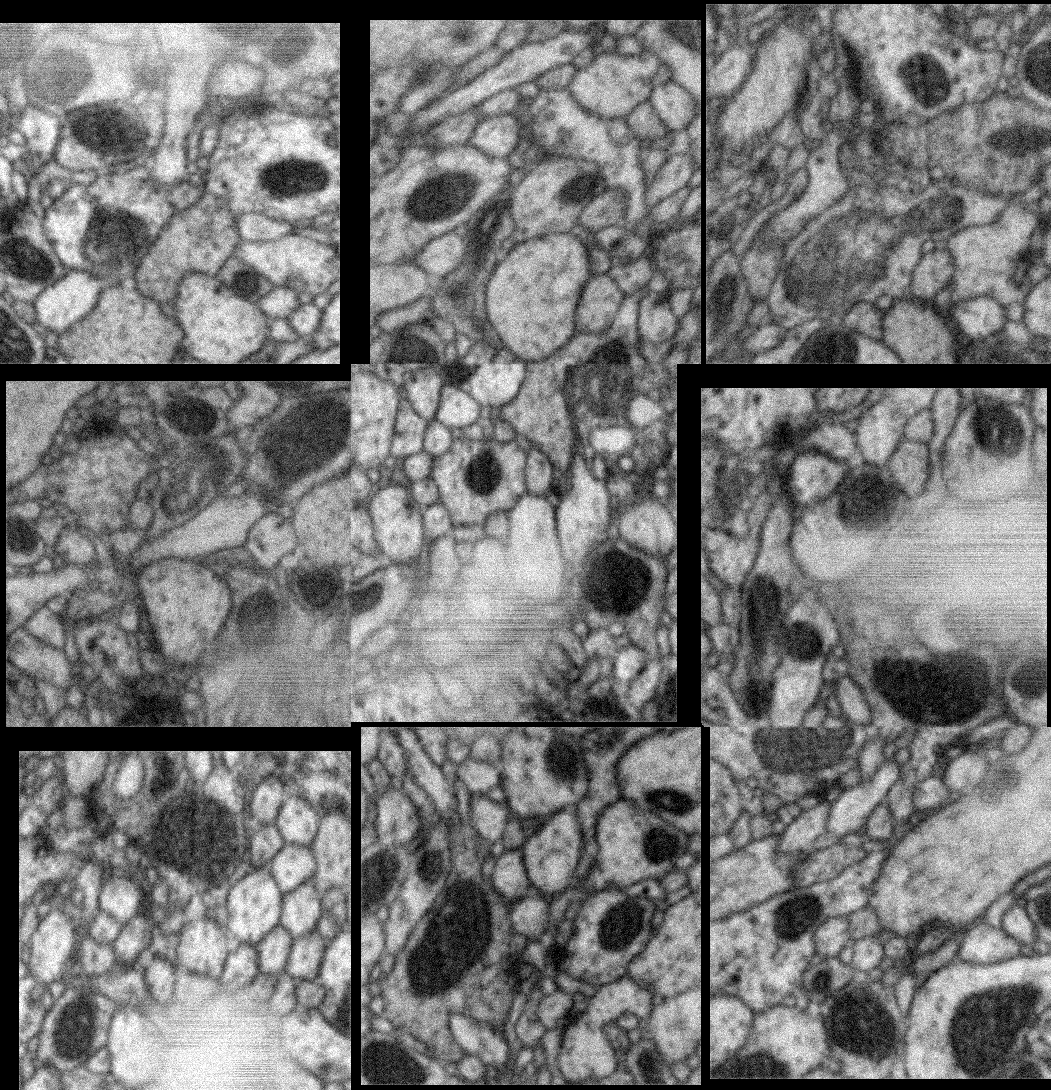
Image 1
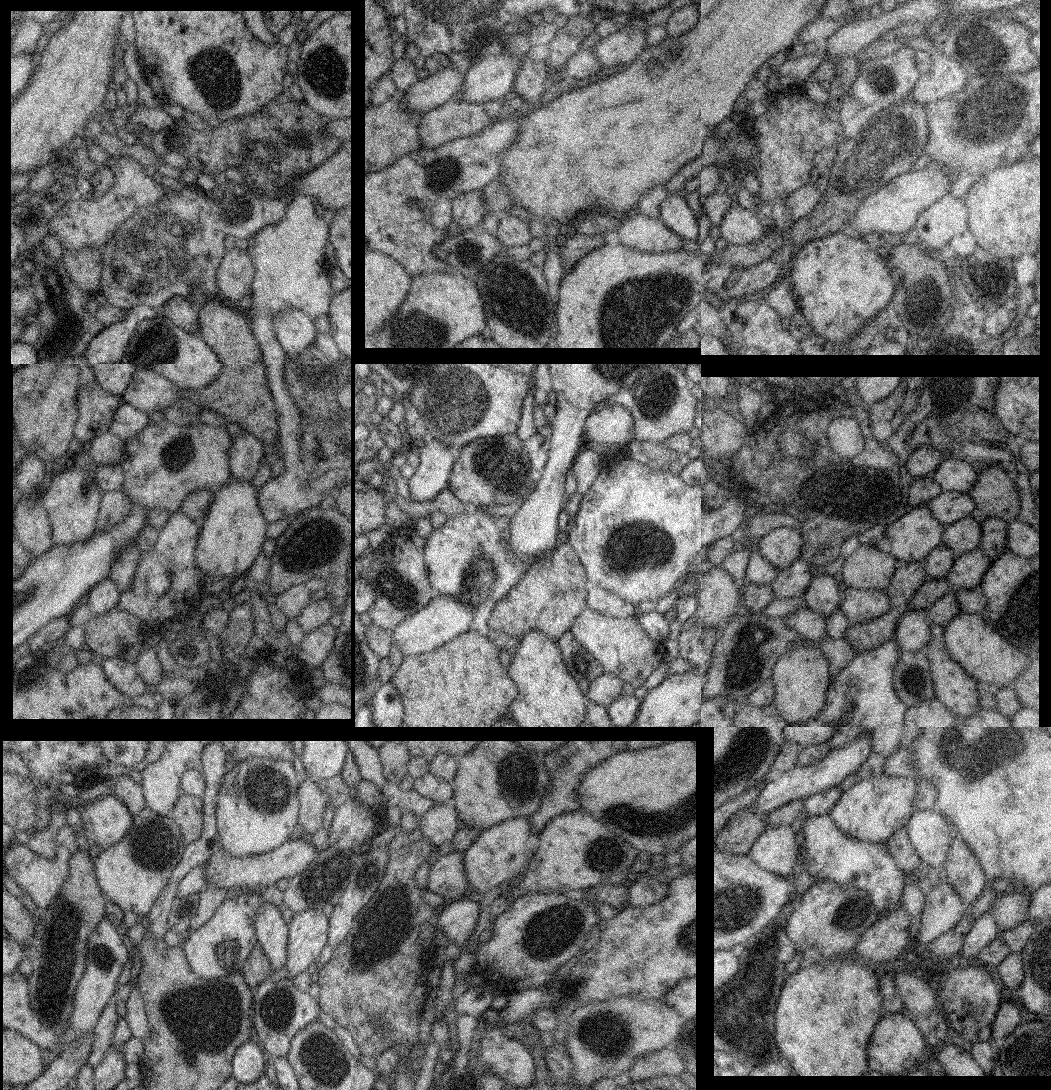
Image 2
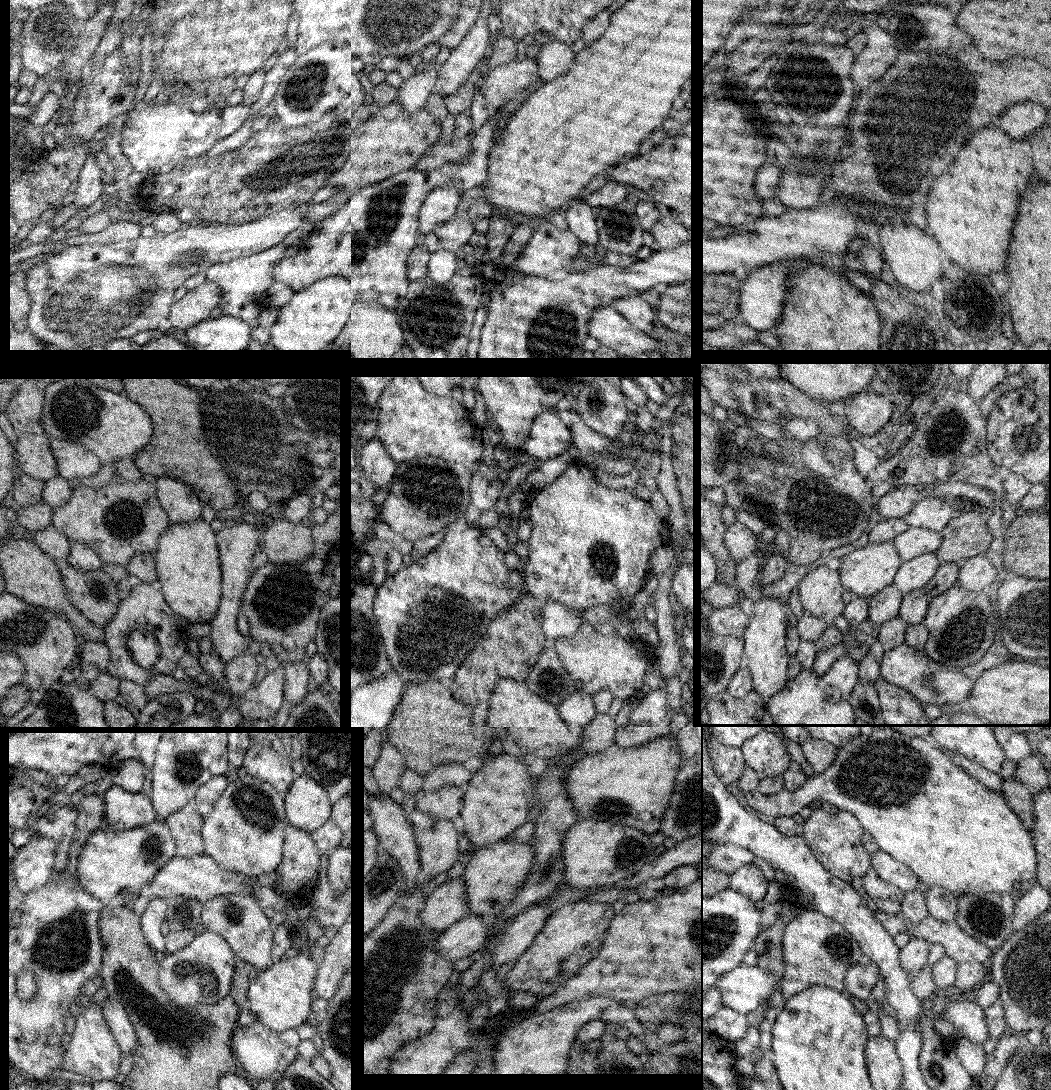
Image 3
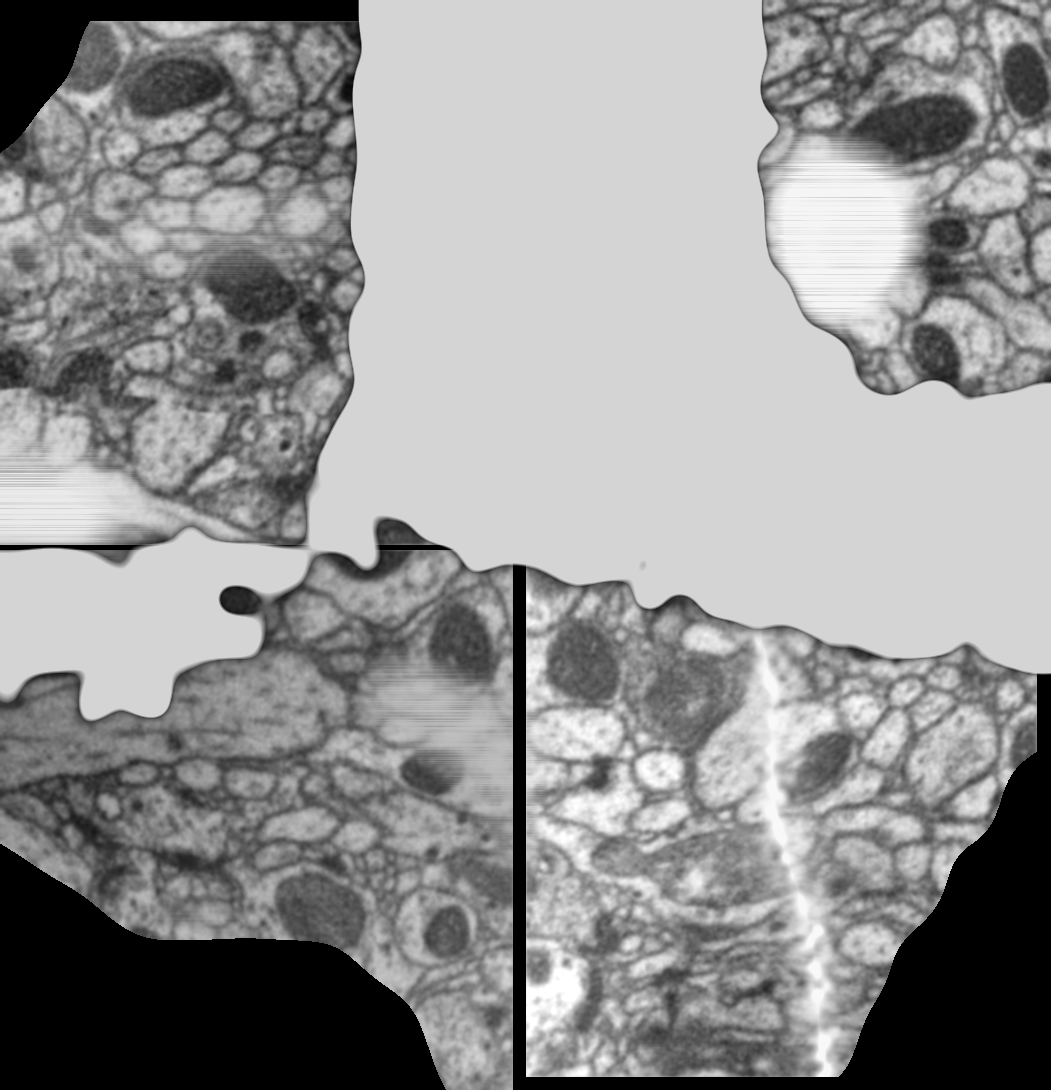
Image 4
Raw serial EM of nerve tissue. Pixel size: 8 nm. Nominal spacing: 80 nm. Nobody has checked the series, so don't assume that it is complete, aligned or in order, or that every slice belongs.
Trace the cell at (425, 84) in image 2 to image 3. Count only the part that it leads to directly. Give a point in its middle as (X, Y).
(414, 94)

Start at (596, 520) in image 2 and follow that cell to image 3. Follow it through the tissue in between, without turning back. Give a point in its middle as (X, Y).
(585, 544)

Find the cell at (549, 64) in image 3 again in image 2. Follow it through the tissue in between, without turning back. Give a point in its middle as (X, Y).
(619, 50)

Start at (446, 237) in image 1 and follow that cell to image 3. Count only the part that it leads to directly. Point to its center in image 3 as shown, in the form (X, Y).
(747, 988)

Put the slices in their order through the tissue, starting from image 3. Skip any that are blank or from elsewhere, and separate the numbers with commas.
3, 4, 1, 2

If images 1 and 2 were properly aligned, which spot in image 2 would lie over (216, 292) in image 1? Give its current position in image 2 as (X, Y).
(553, 663)

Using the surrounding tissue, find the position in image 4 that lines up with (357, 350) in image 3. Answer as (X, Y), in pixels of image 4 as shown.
(545, 673)

